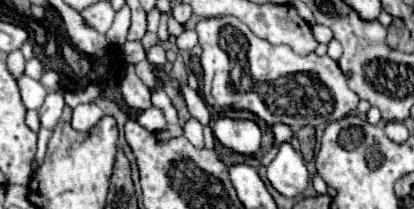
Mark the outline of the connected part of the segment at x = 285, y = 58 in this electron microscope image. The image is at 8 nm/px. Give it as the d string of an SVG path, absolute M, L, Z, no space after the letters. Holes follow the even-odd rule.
M217 17L217 19L203 19L197 23L199 45L203 47L201 65L203 65L203 97L205 101L215 107L217 111L223 109L247 109L263 119L267 125L285 123L293 129L301 129L305 125L321 125L339 121L357 109L359 97L347 85L343 71L339 69L337 61L329 55L319 57L317 53L297 55L289 45L271 45L265 39L253 35L253 31L241 23L237 17ZM233 67L239 67L239 77L233 75ZM291 73L315 73L321 85L327 89L313 89L295 83L265 83L275 81L279 77Z

